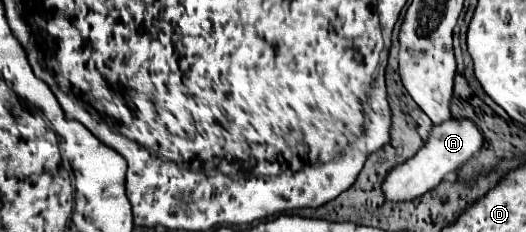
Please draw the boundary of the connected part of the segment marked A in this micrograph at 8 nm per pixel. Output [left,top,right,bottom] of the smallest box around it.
[381,120,483,202]

